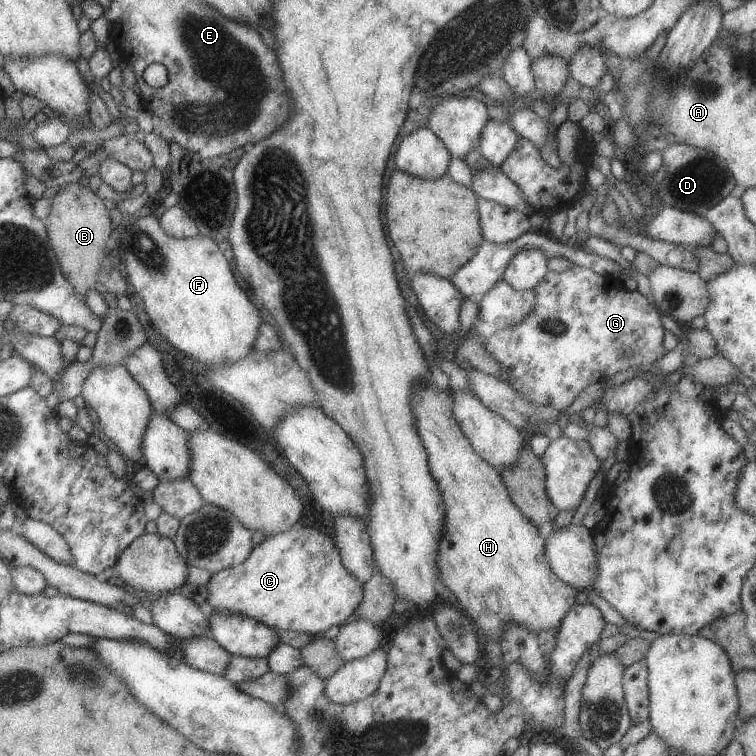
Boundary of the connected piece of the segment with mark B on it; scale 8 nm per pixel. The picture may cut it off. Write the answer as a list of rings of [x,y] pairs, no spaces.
[[[77,183],[64,185],[51,198],[49,215],[43,224],[63,277],[71,284],[76,295],[84,298],[98,282],[100,263],[107,252],[106,239],[112,232],[105,200],[95,196],[87,185],[79,186]]]

